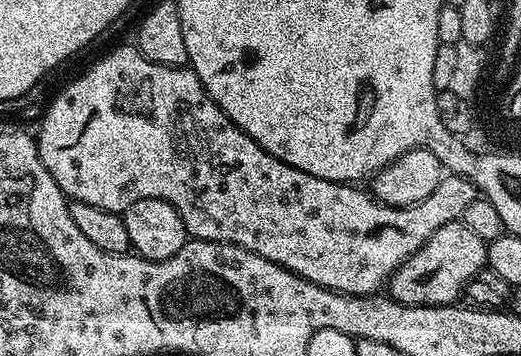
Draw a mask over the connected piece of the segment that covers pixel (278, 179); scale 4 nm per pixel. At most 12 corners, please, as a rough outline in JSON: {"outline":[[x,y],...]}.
{"outline":[[133,44],[36,132],[70,201],[176,207],[320,287],[377,294],[479,200],[293,169]]}

